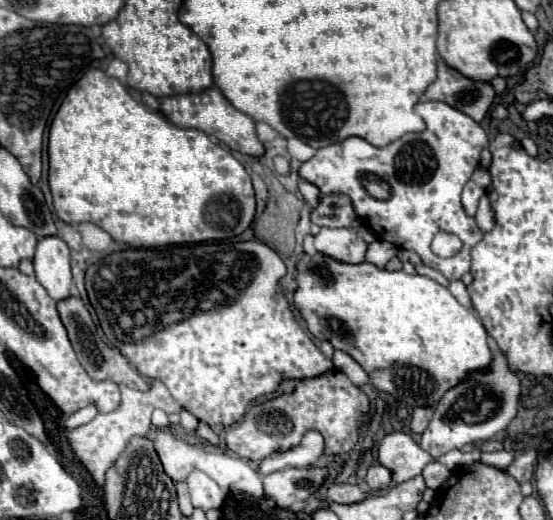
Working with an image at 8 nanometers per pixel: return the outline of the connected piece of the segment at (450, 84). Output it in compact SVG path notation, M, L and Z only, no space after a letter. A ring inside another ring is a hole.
M439 59L437 79L427 87L425 97L433 101L443 101L457 111L469 115L471 119L481 121L493 103L495 89L491 83L475 81L461 75Z

